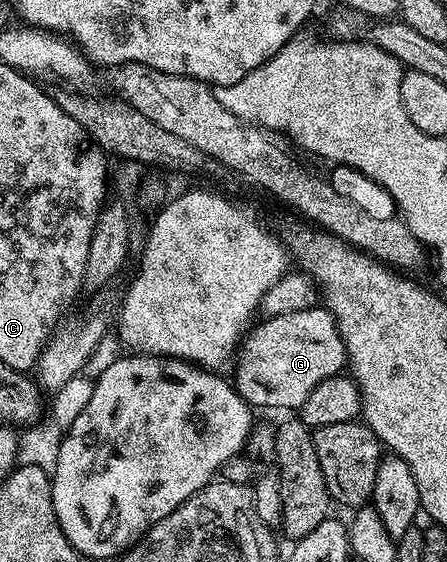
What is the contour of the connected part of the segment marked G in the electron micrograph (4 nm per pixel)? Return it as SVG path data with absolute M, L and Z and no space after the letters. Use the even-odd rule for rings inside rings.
M323 305L264 318L259 322L244 335L234 355L234 385L249 406L273 406L276 410L299 411L300 406L306 404L306 396L310 396L318 384L327 378L337 377L345 369L342 336L334 316Z

